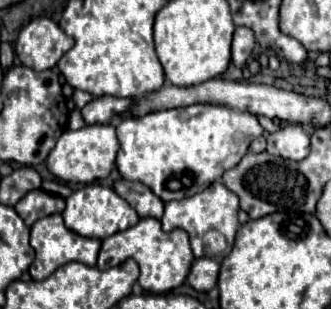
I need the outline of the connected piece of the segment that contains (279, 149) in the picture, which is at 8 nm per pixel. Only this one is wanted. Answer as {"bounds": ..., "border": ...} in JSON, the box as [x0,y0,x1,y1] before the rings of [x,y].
{"bounds":[267,125,309,161],"border":[[[285,125],[267,137],[267,153],[289,161],[303,161],[309,155],[309,135],[301,125]]]}

